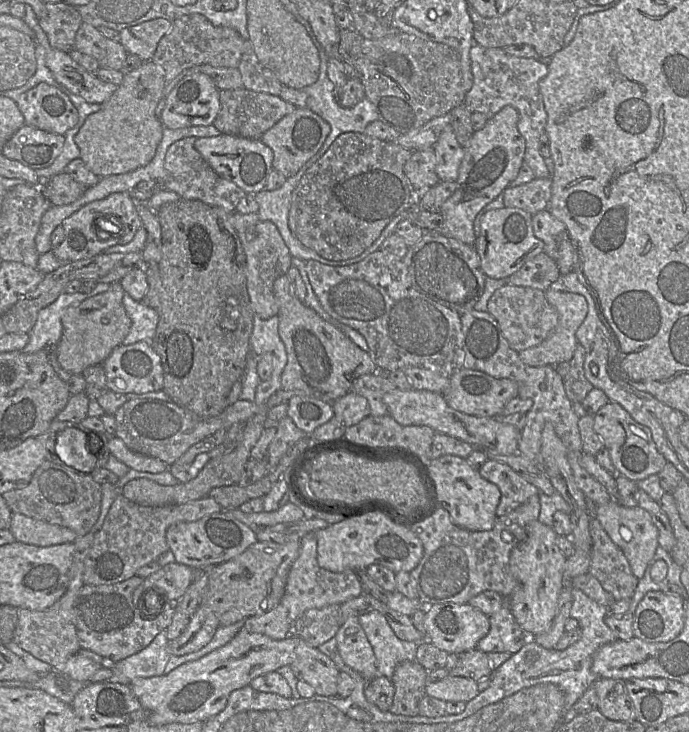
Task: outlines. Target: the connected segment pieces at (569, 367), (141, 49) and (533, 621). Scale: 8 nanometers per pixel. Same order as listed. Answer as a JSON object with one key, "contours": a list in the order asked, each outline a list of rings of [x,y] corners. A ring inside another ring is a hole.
{"contours":[[[[577,342],[573,357],[566,362],[555,365],[561,376],[568,399],[572,402],[581,402],[593,389],[584,373],[585,349]]],[[[155,18],[119,31],[120,43],[128,54],[151,61],[160,39],[171,29],[172,21]]],[[[534,520],[527,525],[527,537],[518,543],[510,552],[509,570],[517,581],[517,587],[508,599],[508,606],[521,627],[528,636],[536,636],[546,632],[555,617],[558,597],[563,588],[563,572],[567,558],[556,544],[557,534],[554,529]]]]}

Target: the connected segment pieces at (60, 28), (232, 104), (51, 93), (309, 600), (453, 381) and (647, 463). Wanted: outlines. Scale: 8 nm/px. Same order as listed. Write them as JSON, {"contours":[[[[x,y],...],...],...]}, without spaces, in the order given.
{"contours":[[[[61,1],[45,3],[46,16],[39,19],[39,25],[45,32],[49,45],[63,52],[74,49],[77,30],[82,18],[74,6]]],[[[243,87],[219,91],[220,110],[212,125],[221,134],[229,134],[243,138],[257,138],[269,130],[284,116],[292,113],[296,107],[282,100],[279,96],[264,92],[255,92]]],[[[39,83],[20,95],[17,106],[25,124],[65,135],[78,122],[78,111],[62,91],[47,83]]],[[[311,531],[302,535],[300,554],[290,568],[285,592],[279,604],[283,604],[287,608],[290,620],[295,622],[306,610],[342,604],[349,599],[360,596],[362,593],[363,590],[357,572],[335,573],[318,565],[317,540],[315,531]]],[[[461,368],[449,378],[449,386],[443,392],[448,405],[465,414],[480,417],[501,417],[506,404],[518,396],[517,384],[507,378],[494,378],[482,371]]],[[[610,401],[593,417],[594,431],[602,439],[604,447],[607,448],[617,473],[638,482],[658,474],[664,468],[667,460],[657,450],[650,429],[636,422],[620,404]]]]}

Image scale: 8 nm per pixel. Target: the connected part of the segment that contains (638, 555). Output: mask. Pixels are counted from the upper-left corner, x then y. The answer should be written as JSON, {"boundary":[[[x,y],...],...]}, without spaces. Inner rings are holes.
{"boundary":[[[612,499],[606,504],[593,506],[593,515],[611,540],[623,551],[633,574],[643,576],[648,562],[653,558],[658,544],[658,529],[651,515],[640,506],[625,507]]]}

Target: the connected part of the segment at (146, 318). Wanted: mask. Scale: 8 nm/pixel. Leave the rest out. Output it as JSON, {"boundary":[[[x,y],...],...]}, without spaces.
{"boundary":[[[124,292],[123,305],[131,320],[131,328],[123,339],[123,345],[146,341],[151,344],[159,322],[158,313],[141,301],[134,300]]]}

